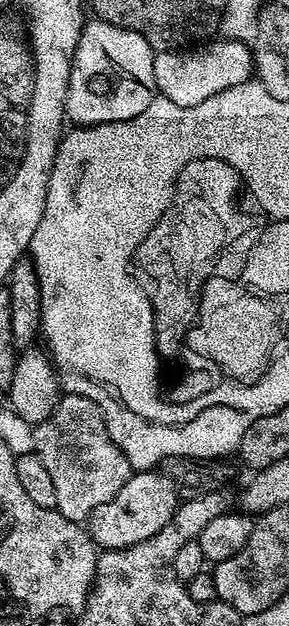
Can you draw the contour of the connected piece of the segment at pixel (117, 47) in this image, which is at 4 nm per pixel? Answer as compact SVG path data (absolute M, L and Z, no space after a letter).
M98 17L85 21L70 68L64 105L67 121L76 126L97 126L99 122L125 122L146 112L146 108L150 108L150 104L158 97L154 80L155 59L152 46L138 32L104 22Z

